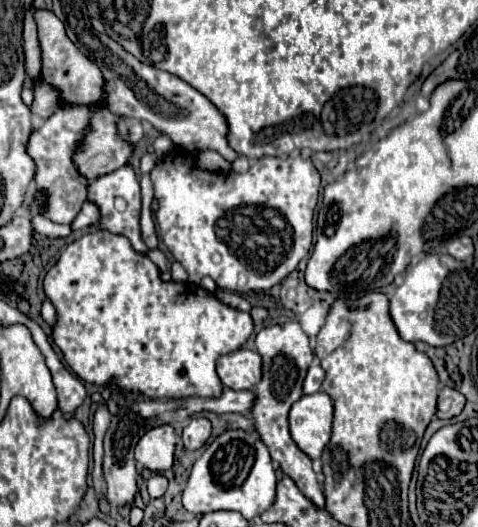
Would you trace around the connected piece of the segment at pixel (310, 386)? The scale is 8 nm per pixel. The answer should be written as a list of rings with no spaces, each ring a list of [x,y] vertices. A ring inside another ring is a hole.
[[[313,364],[307,372],[307,378],[305,378],[305,384],[303,384],[303,394],[315,394],[321,390],[321,384],[325,380],[325,372],[319,364]]]

